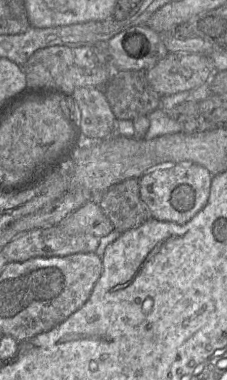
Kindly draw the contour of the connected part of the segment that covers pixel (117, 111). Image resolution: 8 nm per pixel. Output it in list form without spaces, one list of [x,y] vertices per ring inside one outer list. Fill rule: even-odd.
[[[114,72],[104,87],[104,94],[117,120],[133,121],[160,107],[161,96],[150,85],[145,72]]]

